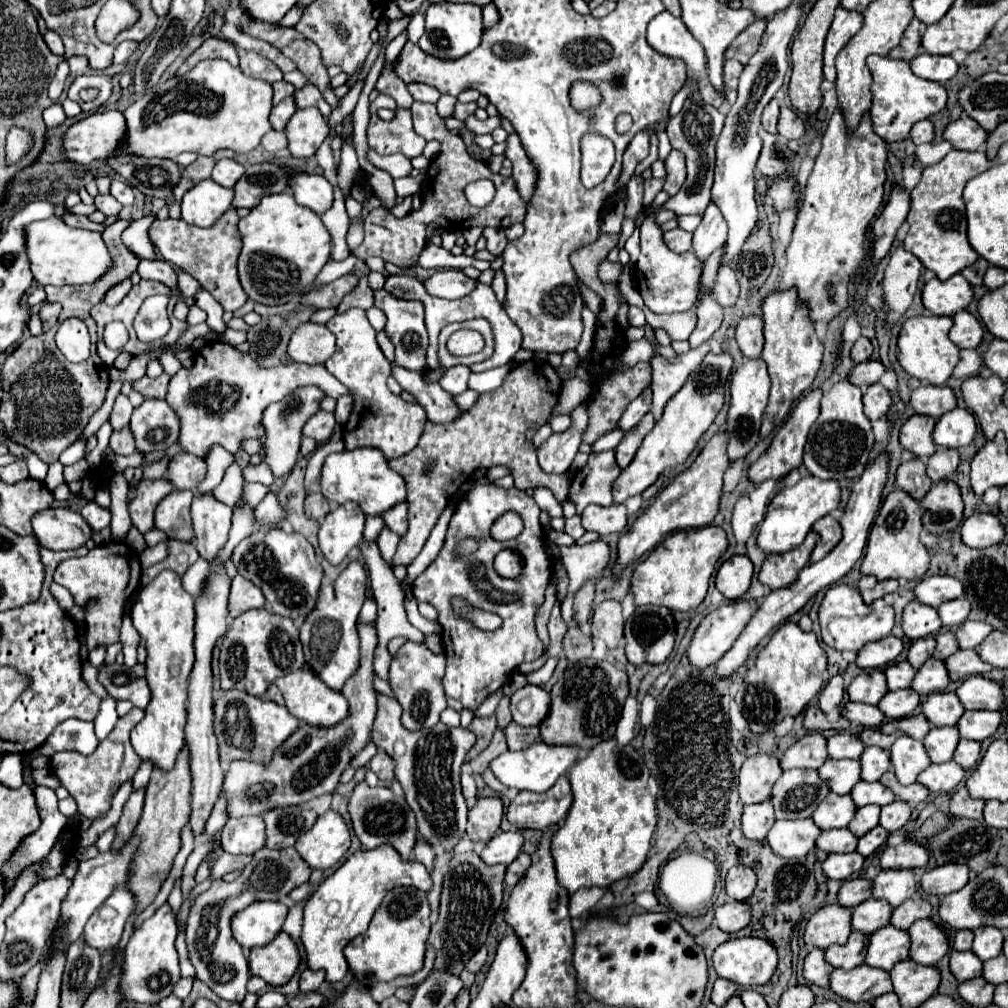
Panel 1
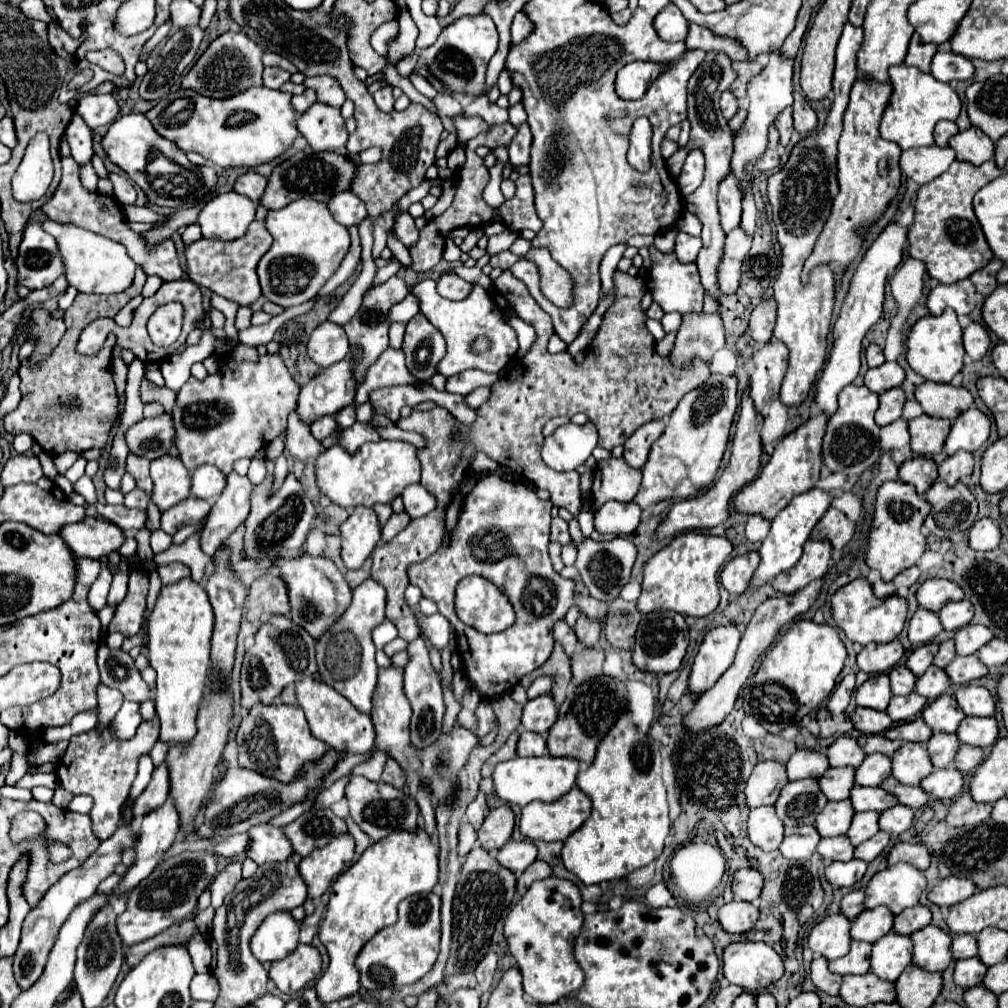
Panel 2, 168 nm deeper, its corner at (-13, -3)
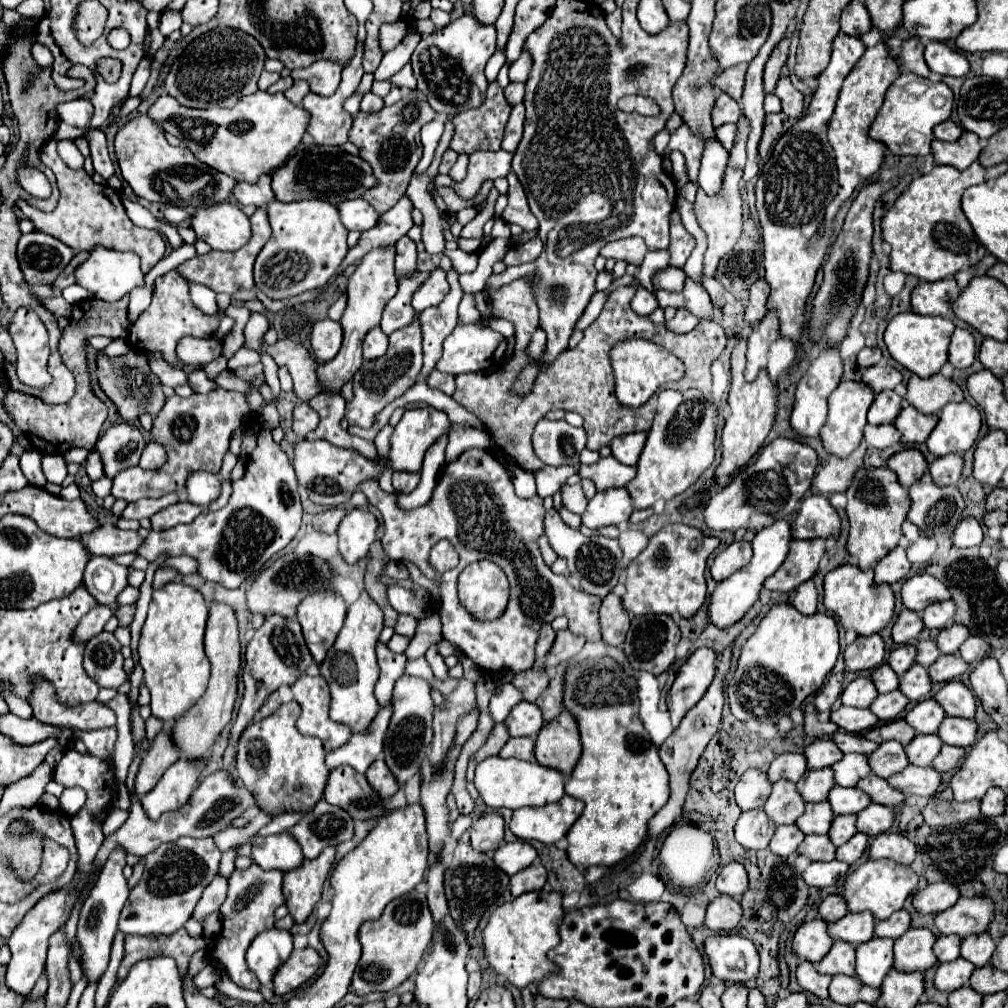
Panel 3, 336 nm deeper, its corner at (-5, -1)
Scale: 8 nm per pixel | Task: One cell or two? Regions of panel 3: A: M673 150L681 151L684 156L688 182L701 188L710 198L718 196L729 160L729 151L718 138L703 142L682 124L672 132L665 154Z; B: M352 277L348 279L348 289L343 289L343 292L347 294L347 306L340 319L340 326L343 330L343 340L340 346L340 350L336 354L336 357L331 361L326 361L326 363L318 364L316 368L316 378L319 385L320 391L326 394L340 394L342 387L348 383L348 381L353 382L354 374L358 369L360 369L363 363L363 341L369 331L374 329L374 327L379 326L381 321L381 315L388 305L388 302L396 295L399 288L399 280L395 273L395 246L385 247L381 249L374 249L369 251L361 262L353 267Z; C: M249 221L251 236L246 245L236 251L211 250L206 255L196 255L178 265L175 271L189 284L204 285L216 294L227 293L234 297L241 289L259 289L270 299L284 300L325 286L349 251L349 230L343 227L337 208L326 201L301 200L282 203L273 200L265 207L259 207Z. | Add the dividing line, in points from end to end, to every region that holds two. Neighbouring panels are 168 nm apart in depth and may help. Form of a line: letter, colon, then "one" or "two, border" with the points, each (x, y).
A: two, border (705, 142), (698, 168), (698, 186)
B: one
C: two, border (265, 207), (271, 233), (252, 265), (255, 288)

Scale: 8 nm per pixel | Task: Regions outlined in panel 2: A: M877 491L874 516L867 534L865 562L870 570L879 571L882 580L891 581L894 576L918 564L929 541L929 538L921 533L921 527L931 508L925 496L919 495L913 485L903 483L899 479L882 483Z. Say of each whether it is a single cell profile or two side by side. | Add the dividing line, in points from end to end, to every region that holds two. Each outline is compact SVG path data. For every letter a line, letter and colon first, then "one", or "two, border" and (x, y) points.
A: one

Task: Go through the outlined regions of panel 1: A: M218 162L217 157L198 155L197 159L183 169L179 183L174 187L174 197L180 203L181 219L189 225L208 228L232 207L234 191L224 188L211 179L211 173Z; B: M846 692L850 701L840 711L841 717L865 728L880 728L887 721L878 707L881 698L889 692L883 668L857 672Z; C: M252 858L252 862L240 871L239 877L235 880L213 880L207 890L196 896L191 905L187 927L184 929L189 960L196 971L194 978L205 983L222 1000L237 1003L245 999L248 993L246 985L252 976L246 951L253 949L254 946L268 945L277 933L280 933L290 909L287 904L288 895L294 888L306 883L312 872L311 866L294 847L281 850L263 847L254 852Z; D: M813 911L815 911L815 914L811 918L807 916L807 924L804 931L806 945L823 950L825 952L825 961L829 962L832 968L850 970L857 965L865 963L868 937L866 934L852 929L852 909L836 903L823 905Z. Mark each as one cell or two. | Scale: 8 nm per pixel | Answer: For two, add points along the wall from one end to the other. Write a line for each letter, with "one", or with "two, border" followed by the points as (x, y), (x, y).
A: two, border (210, 177), (195, 183), (178, 201)
B: two, border (850, 701), (863, 701), (877, 705)
C: two, border (286, 902), (269, 899), (252, 901), (229, 919), (232, 936), (246, 950)
D: two, border (852, 929), (844, 943), (831, 944), (824, 951)

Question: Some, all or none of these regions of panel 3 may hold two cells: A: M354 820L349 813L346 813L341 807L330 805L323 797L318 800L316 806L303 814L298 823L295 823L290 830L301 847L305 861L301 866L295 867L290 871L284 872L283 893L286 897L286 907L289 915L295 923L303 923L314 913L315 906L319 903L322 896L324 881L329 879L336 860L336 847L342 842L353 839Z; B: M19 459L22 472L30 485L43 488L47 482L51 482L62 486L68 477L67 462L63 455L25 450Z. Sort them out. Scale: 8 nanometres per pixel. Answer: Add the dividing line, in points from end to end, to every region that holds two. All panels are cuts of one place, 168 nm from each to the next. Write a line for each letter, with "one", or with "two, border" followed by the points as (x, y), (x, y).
A: two, border (335, 847), (332, 845), (326, 846), (313, 858), (305, 859)
B: two, border (43, 454), (41, 457), (41, 468), (47, 481)

